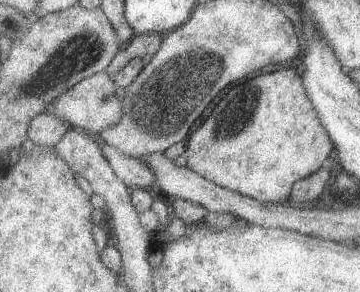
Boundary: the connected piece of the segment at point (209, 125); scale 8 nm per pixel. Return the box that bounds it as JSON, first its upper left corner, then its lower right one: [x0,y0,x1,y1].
[187,68,335,204]

